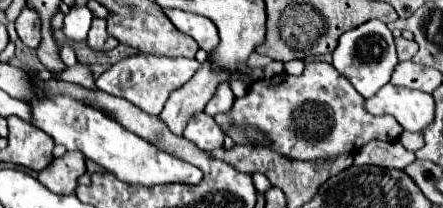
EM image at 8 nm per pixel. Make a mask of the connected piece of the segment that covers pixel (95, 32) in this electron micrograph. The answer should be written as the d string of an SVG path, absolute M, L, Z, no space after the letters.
M94 18L92 20L92 28L88 32L88 44L94 48L94 50L106 50L106 42L108 46L114 46L114 38L110 38L110 34L106 32L106 20L104 18Z

